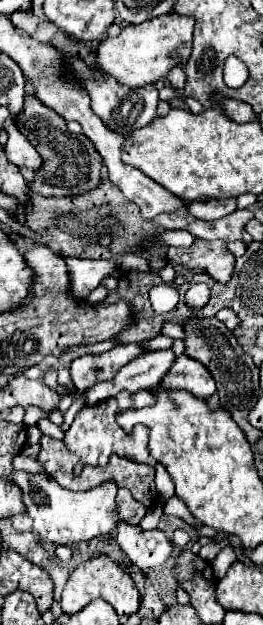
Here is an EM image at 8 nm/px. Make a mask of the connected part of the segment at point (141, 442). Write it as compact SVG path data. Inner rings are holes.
M109 397L105 401L99 401L99 403L91 405L91 407L81 409L77 413L73 425L65 433L65 439L63 439L65 445L69 445L69 449L73 449L73 453L77 453L83 463L91 463L91 465L105 465L109 461L111 453L117 453L117 455L127 457L127 459L133 459L137 463L155 465L157 461L153 461L153 457L149 457L149 449L147 449L149 429L145 425L137 425L133 429L133 433L125 433L117 425L115 413L117 413L117 399L115 397Z

